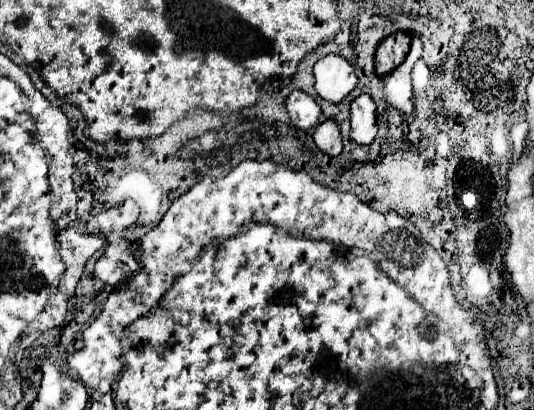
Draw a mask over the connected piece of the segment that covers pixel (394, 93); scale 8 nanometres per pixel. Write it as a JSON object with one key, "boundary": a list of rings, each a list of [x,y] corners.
{"boundary":[[[415,37],[411,41],[411,51],[407,59],[387,75],[387,89],[385,89],[385,105],[399,111],[399,113],[413,113],[413,93],[411,93],[411,69],[413,63],[421,57],[421,41]]]}

